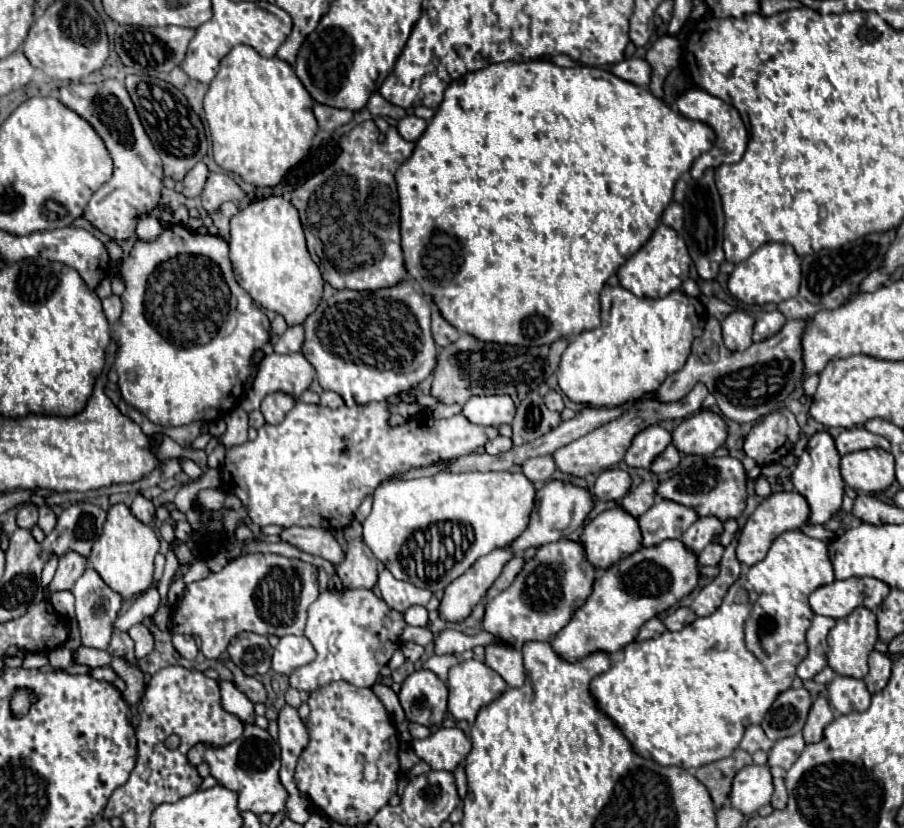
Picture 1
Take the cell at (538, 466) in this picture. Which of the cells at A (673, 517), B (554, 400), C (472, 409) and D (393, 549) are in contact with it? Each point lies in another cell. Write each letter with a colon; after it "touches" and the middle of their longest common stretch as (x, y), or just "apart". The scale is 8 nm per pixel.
A: apart
B: apart
C: apart
D: touches (528, 478)

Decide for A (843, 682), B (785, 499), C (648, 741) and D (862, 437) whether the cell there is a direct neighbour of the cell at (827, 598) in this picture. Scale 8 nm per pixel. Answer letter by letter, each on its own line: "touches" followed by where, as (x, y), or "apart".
A: apart
B: apart
C: touches (813, 591)
D: apart

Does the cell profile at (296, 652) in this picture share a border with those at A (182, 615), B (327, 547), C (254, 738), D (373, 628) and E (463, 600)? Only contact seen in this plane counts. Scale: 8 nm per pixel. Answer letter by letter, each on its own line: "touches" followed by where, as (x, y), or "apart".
A: touches (292, 634)
B: apart
C: apart
D: touches (312, 660)
E: apart

